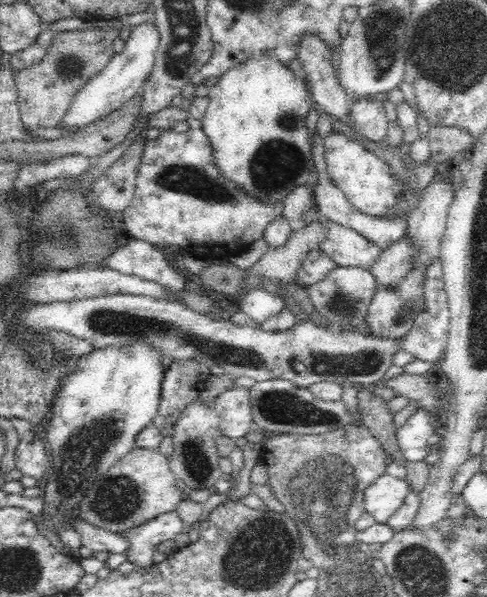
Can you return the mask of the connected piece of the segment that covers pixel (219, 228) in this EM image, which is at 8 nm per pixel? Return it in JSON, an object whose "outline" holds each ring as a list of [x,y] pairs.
{"outline":[[[166,127],[160,131],[160,135],[158,135],[156,139],[147,139],[144,141],[142,155],[140,155],[140,163],[138,163],[138,169],[136,169],[135,192],[130,205],[123,211],[119,222],[123,233],[127,237],[146,241],[159,247],[186,247],[186,251],[188,251],[188,253],[192,253],[192,255],[200,255],[200,257],[218,257],[219,259],[224,259],[225,257],[237,255],[239,251],[242,251],[244,248],[251,245],[255,240],[261,239],[266,227],[277,216],[280,216],[282,208],[282,204],[262,202],[262,200],[252,198],[252,196],[244,193],[244,190],[240,190],[238,186],[234,186],[234,182],[230,182],[228,178],[224,178],[224,174],[220,174],[220,172],[218,172],[218,166],[214,164],[214,160],[212,159],[212,146],[210,146],[210,140],[206,138],[206,134],[204,134],[202,127],[189,127],[184,132],[176,132],[172,127]]]}

